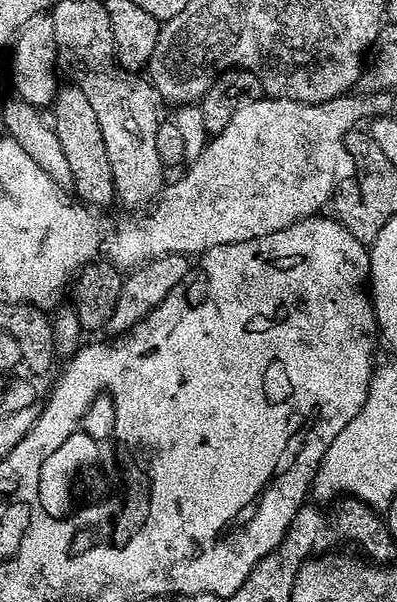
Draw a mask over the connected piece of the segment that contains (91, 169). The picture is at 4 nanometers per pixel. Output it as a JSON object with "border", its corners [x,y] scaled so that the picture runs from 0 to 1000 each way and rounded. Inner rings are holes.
{"border":[[[146,141],[128,171],[131,183],[128,208],[139,226],[149,226],[149,241],[179,279],[181,321],[227,346],[280,341],[295,329],[290,292],[280,292],[280,266],[270,266],[270,246],[259,241],[259,213],[249,213],[249,198],[239,194],[219,159],[209,159],[189,141]]]}

